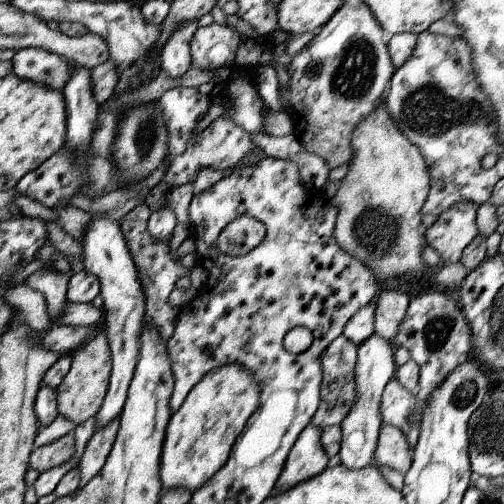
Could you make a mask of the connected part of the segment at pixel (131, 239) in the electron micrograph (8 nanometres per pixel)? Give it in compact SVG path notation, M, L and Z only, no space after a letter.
M136 206L130 210L120 221L121 232L125 236L127 246L133 257L137 274L140 277L142 288L144 288L145 300L145 320L153 325L162 336L164 341L168 341L172 336L175 326L178 324L178 308L170 306L169 295L175 288L176 282L180 277L189 276L190 271L186 271L180 263L172 258L170 250L170 238L164 241L156 241L148 233L145 226L146 211L142 206Z

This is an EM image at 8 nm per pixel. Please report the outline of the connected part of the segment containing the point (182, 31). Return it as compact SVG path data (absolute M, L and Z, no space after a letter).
M198 21L189 23L173 33L171 40L159 58L159 68L168 77L179 78L189 72L193 66L189 43L198 30Z

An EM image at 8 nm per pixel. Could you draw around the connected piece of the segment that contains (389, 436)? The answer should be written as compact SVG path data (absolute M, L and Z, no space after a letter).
M384 424L380 430L375 460L378 465L388 466L405 476L413 466L413 448L398 428Z

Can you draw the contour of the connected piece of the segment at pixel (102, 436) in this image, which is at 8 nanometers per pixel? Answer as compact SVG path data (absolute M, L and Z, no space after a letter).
M119 418L102 430L94 432L77 466L81 479L79 488L86 486L102 470L112 451L118 430Z

